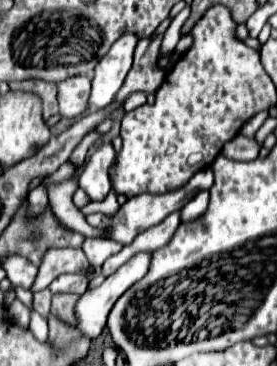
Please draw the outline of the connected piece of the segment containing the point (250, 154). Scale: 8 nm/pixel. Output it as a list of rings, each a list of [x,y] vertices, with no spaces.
[[[237,134],[233,140],[229,140],[225,146],[223,146],[223,154],[227,158],[233,158],[233,160],[255,160],[259,156],[259,150],[261,146],[257,144],[255,138],[247,138],[243,134]]]

